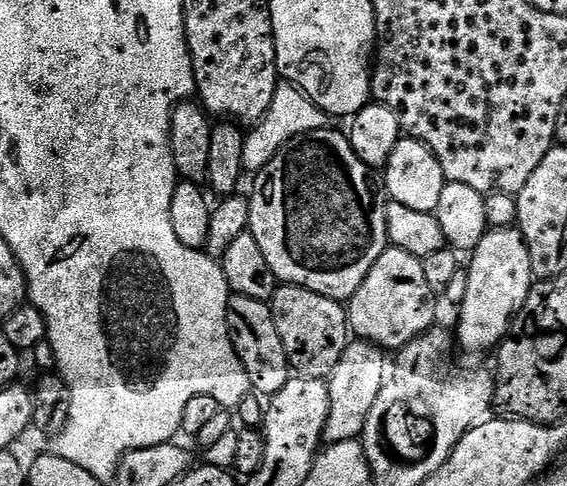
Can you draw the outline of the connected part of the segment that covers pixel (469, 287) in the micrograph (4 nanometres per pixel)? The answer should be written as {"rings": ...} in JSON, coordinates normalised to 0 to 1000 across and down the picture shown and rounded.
{"rings":[[[862,469],[861,477],[843,500],[843,508],[831,514],[832,539],[822,545],[825,580],[822,582],[822,615],[808,632],[811,644],[811,693],[808,685],[808,710],[813,720],[827,728],[841,730],[852,718],[873,720],[898,691],[903,663],[917,634],[928,623],[942,584],[938,568],[938,543],[935,541],[935,516],[928,508],[928,492],[919,484],[915,469],[894,471]]]}

